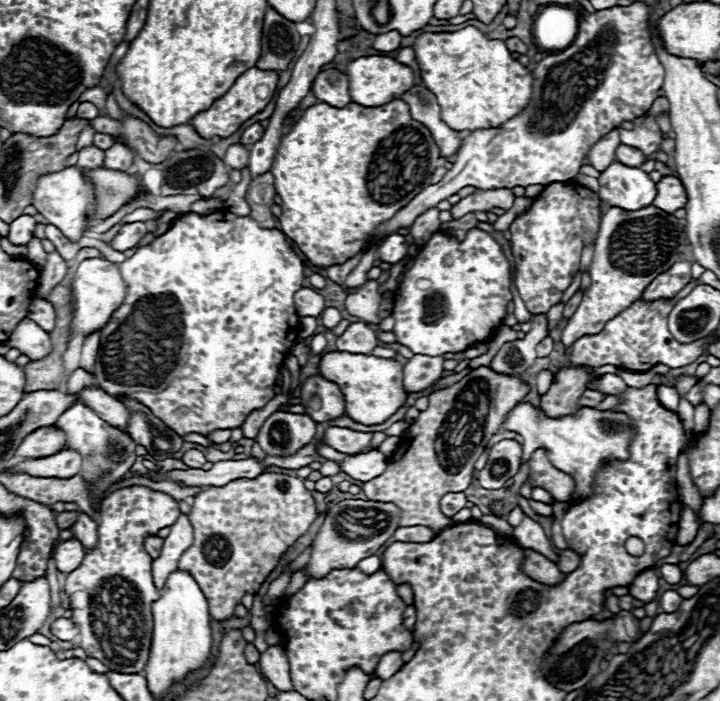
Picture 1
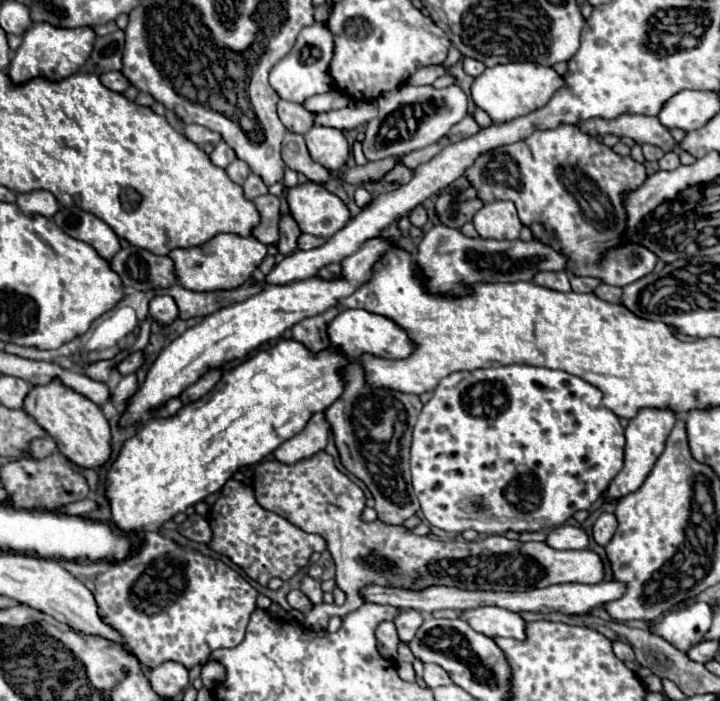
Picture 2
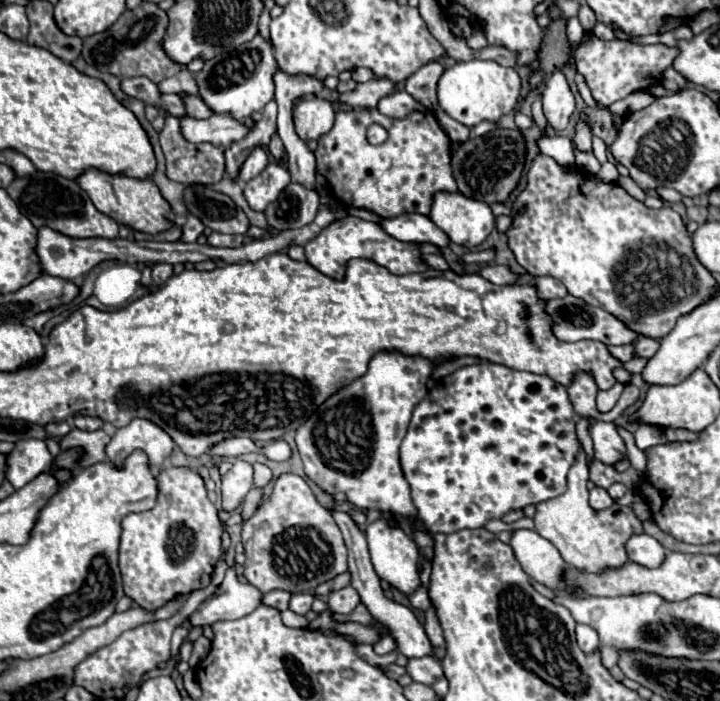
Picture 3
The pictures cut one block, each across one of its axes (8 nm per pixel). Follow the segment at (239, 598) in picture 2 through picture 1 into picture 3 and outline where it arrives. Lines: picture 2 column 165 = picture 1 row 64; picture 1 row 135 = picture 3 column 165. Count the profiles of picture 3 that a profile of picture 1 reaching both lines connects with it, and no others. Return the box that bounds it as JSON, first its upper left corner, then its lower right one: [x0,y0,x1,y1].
[120,468,224,612]

